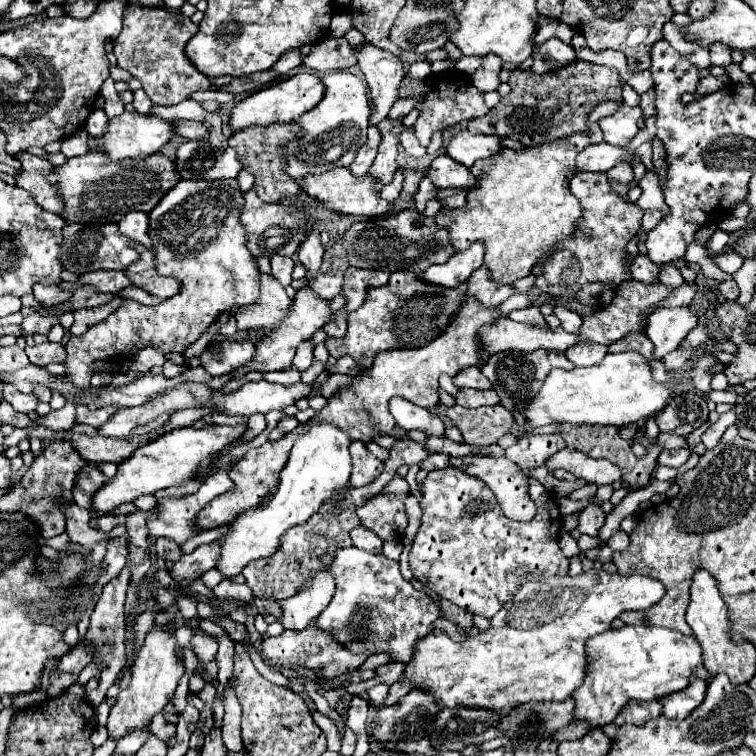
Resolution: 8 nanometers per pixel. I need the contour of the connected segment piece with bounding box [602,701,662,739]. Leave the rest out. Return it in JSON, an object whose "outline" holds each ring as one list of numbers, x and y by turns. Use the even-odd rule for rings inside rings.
{"outline":[[630,701,628,707,624,707,616,719,612,723,606,723,602,729,604,733,614,739,616,731,620,725,624,723,636,723,636,725,644,725,646,721,650,721,652,717,658,717,662,713,662,707,658,701,650,701,650,703,638,703,638,701]]}

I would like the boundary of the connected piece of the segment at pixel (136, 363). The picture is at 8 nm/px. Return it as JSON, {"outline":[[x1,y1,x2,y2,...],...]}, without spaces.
{"outline":[[146,347,146,349,142,349,134,359,132,359,132,363,130,363,130,367,128,367,128,371,124,373,126,377,128,377,128,381,132,383,132,381,136,381,136,377,138,375,142,375,142,373,148,373,154,365,164,365,164,353,160,353,160,351,156,351,156,349,152,349,152,347]]}

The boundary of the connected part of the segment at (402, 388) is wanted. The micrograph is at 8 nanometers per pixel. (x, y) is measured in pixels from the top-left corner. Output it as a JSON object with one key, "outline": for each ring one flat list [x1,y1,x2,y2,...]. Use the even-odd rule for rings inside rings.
{"outline":[[468,297,464,301,464,307,460,307,456,311,450,325,444,329,444,333,440,337,436,337,432,343,428,343,424,347,416,347,416,349,380,351,374,357,372,367,358,373,350,385,338,389,328,399,326,407,322,411,318,411,310,423,332,423,332,425,340,427,342,431,346,431,350,435,350,439,360,439,364,443,370,443,372,441,370,423,374,423,374,431,378,431,378,433,390,431,394,427,394,419,388,411,388,401,392,397,404,397,420,407,432,409,434,405,438,405,438,377,442,373,448,373,450,377,454,377,460,369,478,365,482,359,486,359,486,357,482,357,482,353,476,345,476,331,482,325,494,323,496,319,500,319,500,313,496,309,486,309,476,299]]}

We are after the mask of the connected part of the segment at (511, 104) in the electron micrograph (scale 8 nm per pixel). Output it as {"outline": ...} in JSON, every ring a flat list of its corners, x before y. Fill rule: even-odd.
{"outline":[[577,60,568,67,550,73,532,73,530,69,516,69,508,79,510,93,498,101,488,115,472,119,468,131,484,135,500,135,520,141,524,147,540,145,544,141,556,141,572,133,586,131,588,113,602,101,622,99,620,75,612,67,602,67,588,61]]}

